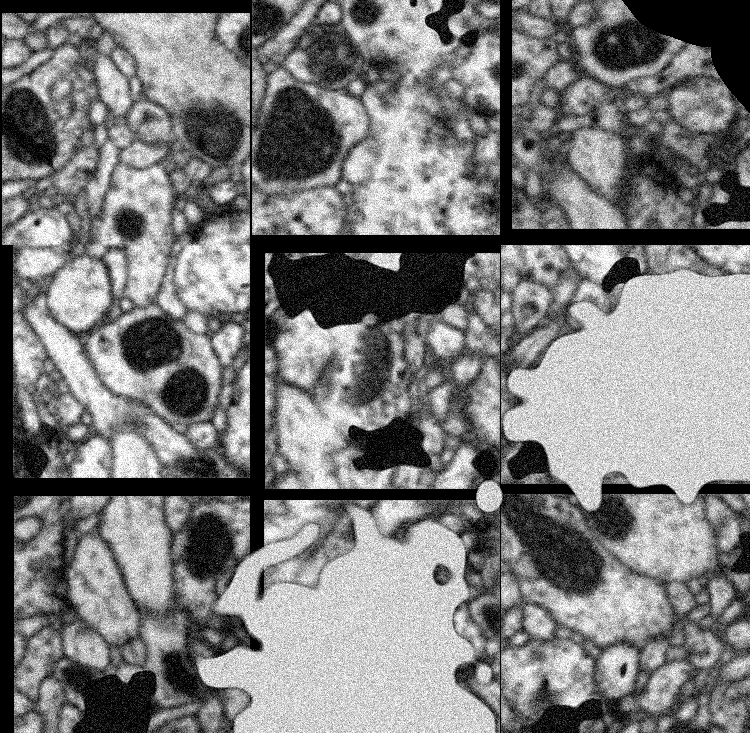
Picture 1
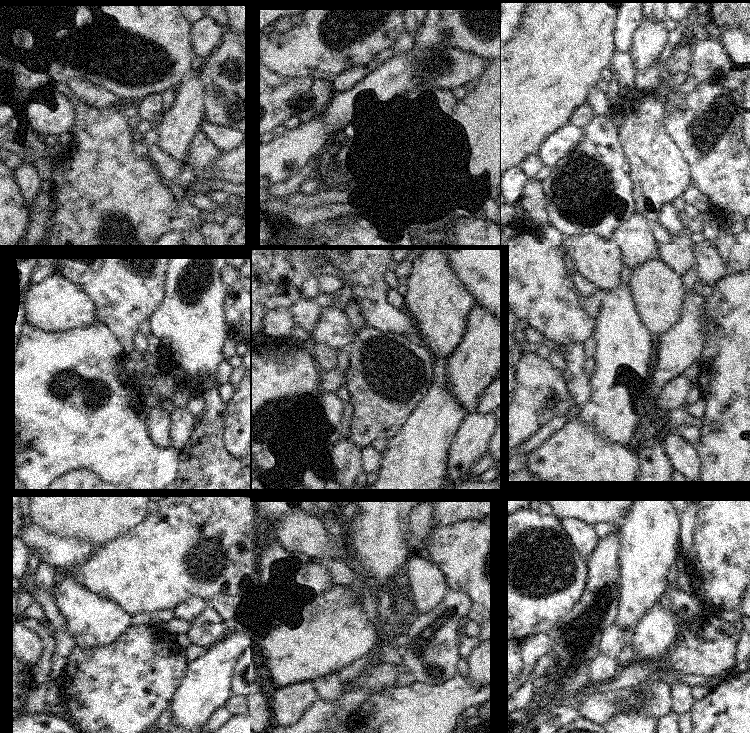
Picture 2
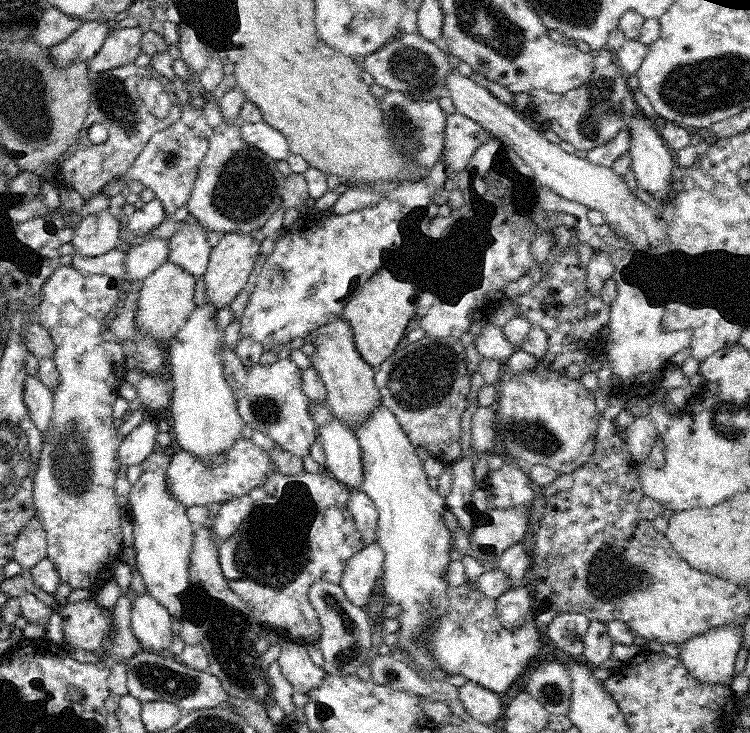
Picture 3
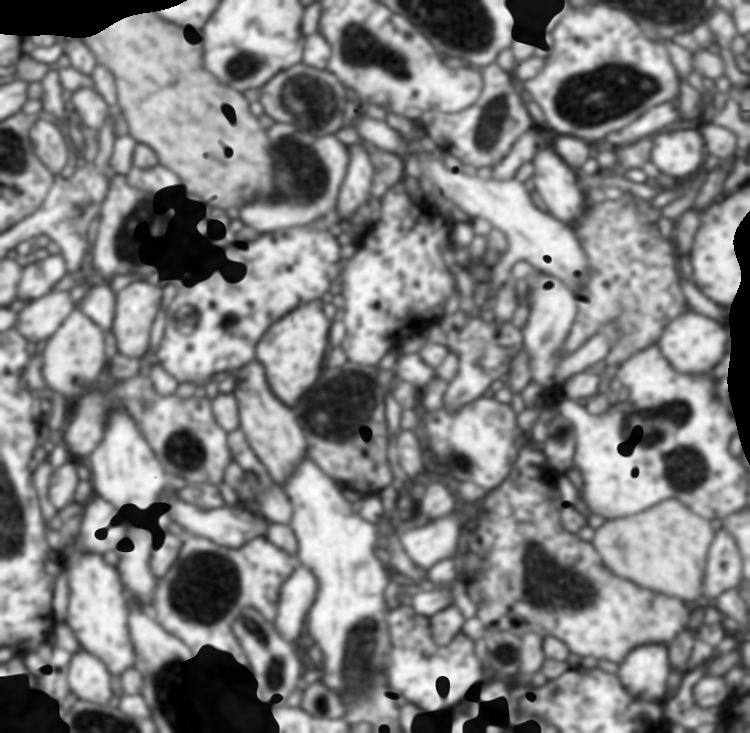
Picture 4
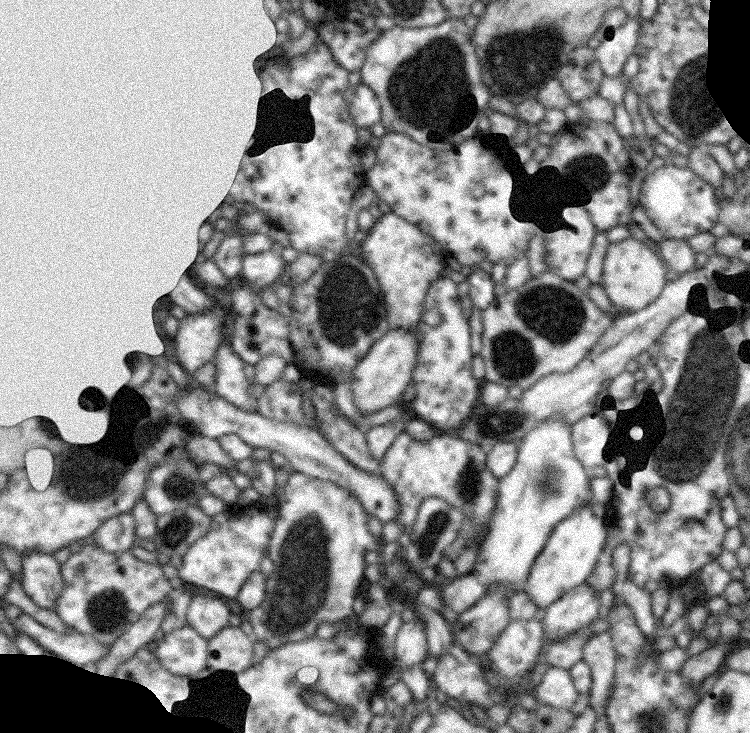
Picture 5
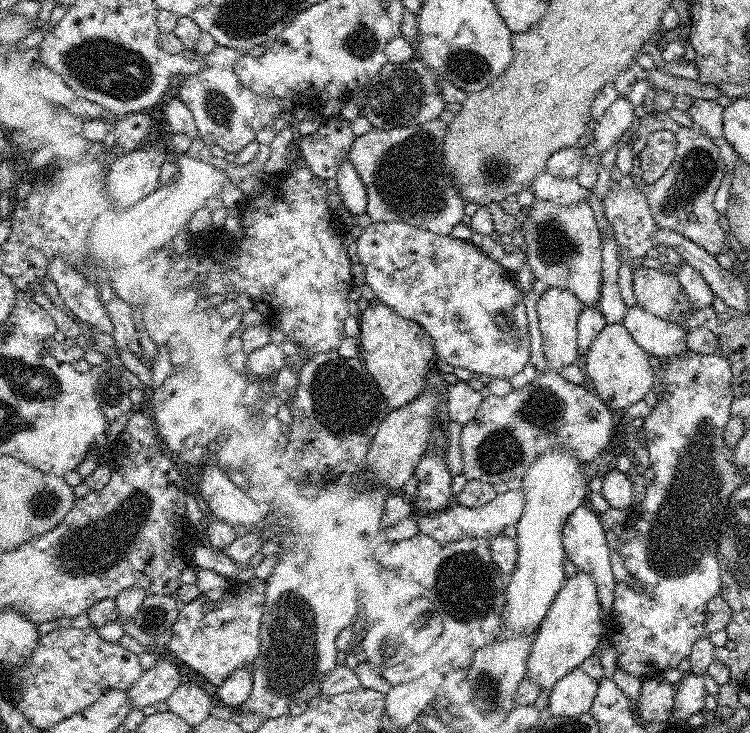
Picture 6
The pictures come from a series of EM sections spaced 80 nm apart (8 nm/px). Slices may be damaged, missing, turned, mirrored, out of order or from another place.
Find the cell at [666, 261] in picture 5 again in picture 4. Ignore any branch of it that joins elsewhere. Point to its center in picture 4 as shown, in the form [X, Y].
[36, 323]

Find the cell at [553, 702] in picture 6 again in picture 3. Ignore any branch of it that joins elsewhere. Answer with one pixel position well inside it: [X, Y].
[152, 624]

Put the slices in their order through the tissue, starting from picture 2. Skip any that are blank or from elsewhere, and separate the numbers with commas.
2, 3, 4, 6, 1, 5

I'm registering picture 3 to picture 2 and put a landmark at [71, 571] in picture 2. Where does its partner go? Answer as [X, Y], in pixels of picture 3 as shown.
[735, 601]

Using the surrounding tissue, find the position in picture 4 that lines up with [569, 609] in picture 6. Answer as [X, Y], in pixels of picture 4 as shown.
[103, 601]

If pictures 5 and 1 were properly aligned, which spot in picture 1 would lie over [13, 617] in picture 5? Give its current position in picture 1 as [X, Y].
[634, 724]

